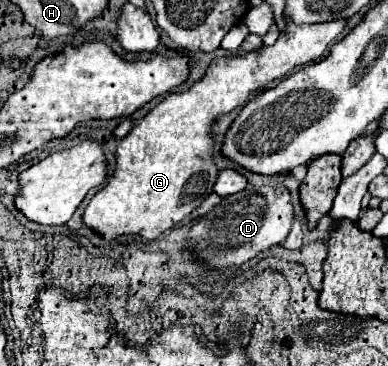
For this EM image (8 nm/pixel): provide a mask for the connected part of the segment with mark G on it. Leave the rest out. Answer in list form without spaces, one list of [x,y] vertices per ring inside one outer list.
[[[346,20],[302,26],[286,24],[276,44],[262,46],[242,58],[220,58],[190,90],[166,96],[118,142],[116,170],[104,188],[88,202],[82,224],[100,234],[106,242],[126,234],[156,240],[172,230],[172,226],[196,210],[214,188],[218,168],[212,162],[212,122],[236,106],[246,104],[248,94],[254,90],[286,76],[296,66],[318,60],[340,36],[344,26]]]

